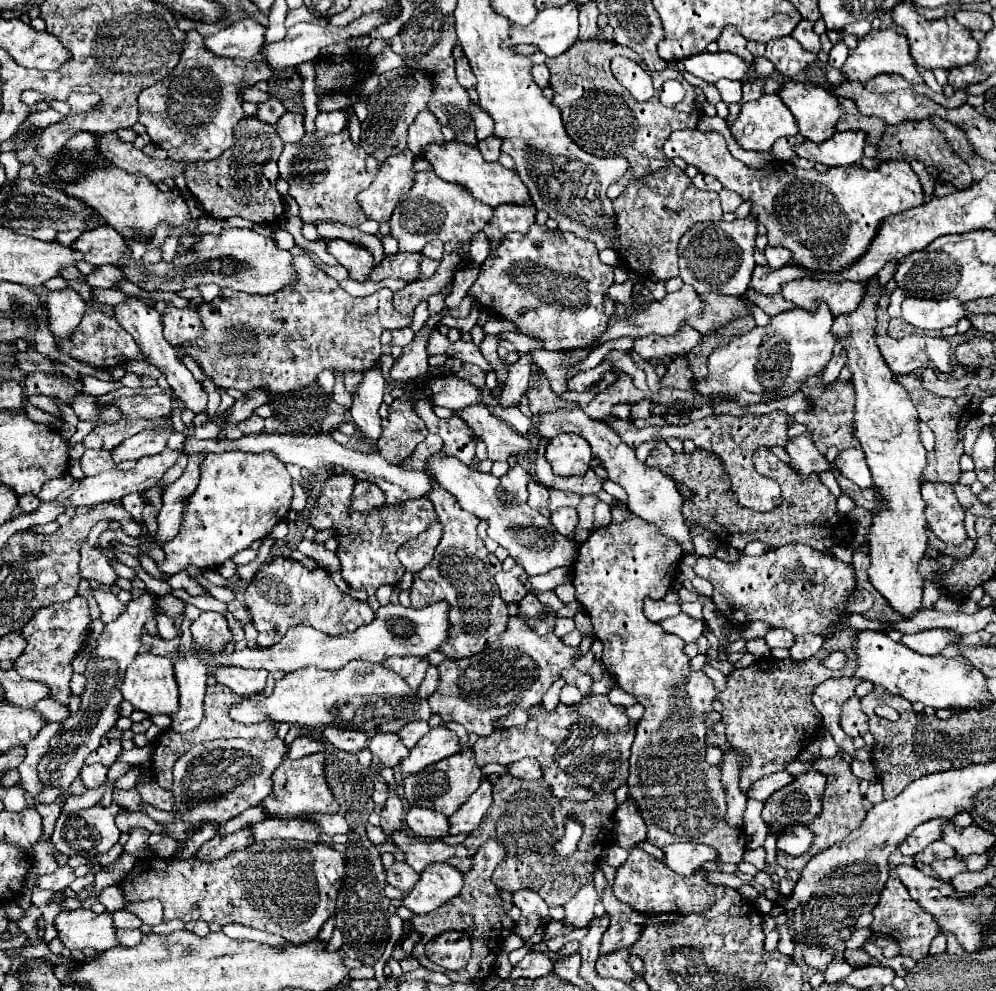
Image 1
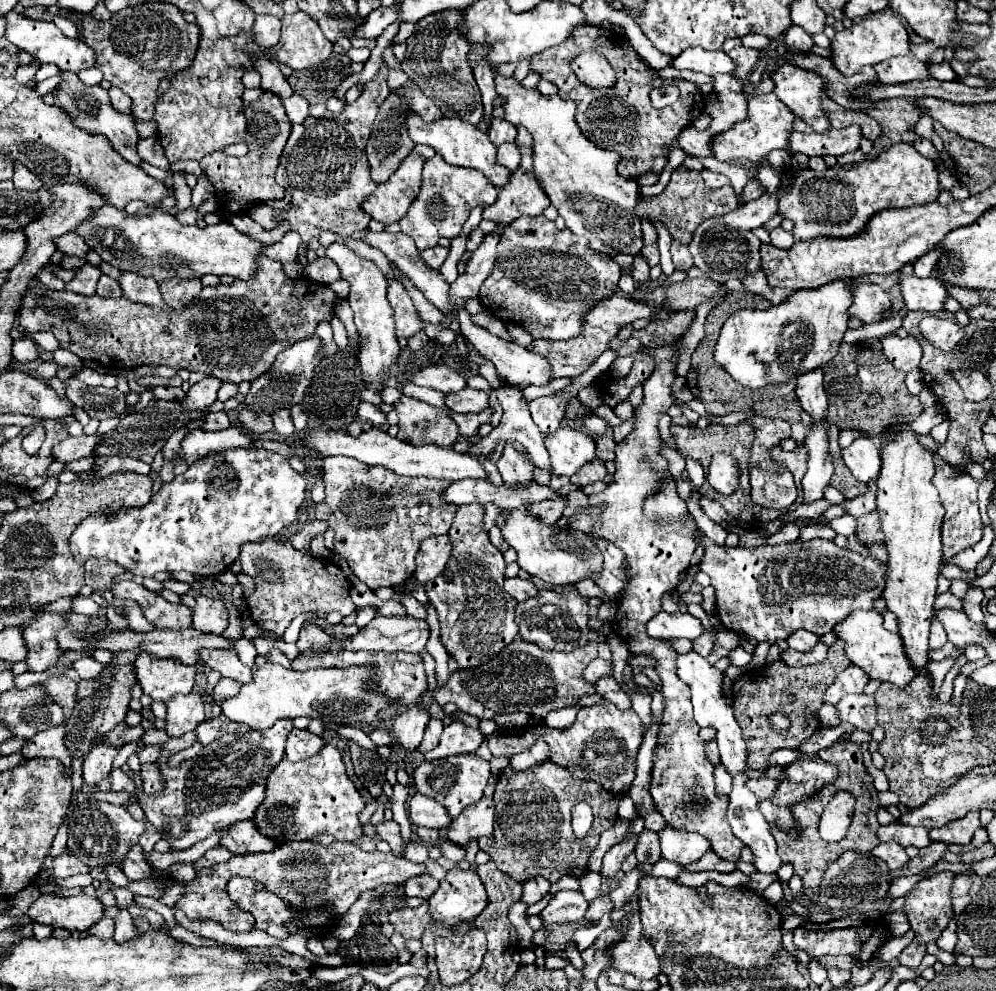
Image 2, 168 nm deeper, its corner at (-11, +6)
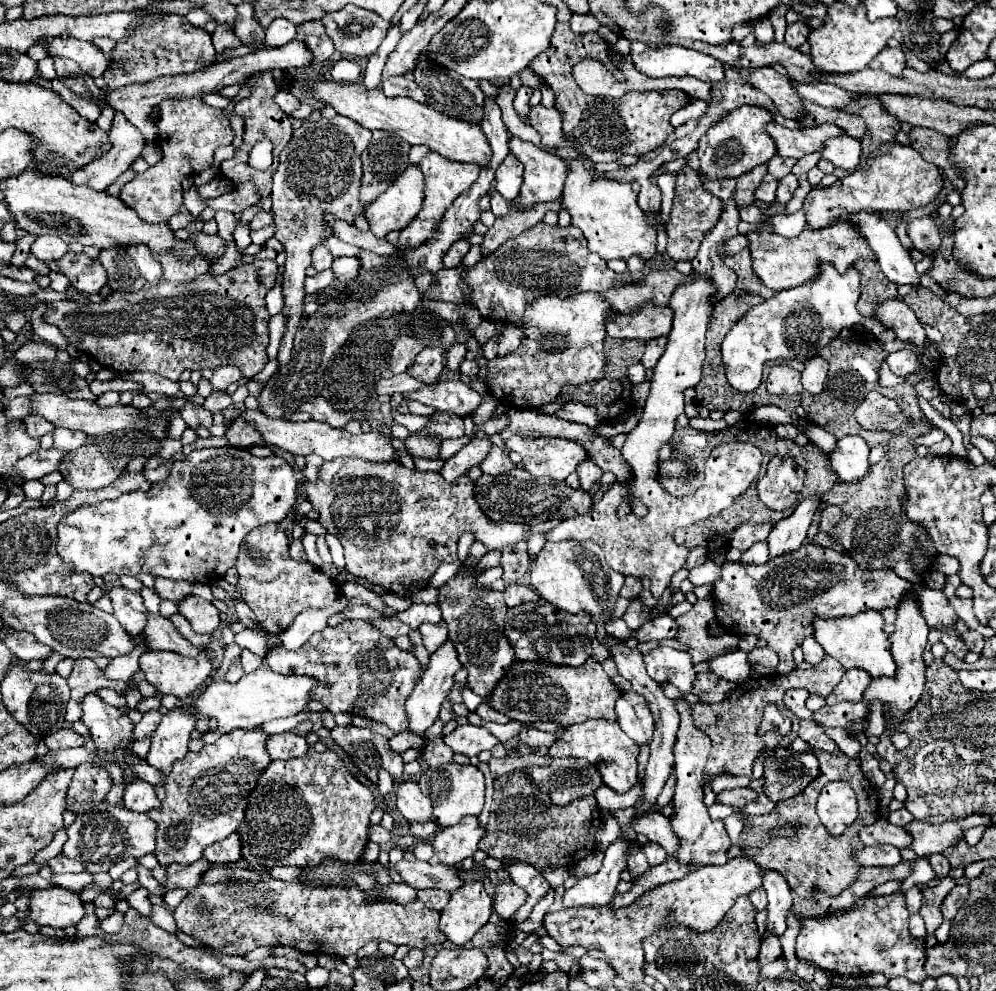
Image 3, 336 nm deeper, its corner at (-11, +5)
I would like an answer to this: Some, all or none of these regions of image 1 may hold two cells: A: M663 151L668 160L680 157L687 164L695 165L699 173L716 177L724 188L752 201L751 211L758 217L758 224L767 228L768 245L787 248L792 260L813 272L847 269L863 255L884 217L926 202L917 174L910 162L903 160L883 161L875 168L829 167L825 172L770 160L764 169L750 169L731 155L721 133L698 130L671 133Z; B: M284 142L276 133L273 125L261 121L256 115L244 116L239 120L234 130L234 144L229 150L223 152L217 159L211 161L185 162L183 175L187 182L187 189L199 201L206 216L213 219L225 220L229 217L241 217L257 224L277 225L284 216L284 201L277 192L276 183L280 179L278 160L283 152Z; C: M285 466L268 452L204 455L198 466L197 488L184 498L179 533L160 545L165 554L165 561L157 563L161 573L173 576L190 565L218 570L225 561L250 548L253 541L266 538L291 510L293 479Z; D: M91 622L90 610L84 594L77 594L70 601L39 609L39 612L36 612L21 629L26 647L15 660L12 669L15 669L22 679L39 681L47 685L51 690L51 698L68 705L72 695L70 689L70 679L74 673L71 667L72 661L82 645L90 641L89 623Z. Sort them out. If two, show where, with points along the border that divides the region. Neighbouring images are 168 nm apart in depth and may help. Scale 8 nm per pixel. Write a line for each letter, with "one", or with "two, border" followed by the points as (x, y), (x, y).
A: one
B: one
C: one
D: one

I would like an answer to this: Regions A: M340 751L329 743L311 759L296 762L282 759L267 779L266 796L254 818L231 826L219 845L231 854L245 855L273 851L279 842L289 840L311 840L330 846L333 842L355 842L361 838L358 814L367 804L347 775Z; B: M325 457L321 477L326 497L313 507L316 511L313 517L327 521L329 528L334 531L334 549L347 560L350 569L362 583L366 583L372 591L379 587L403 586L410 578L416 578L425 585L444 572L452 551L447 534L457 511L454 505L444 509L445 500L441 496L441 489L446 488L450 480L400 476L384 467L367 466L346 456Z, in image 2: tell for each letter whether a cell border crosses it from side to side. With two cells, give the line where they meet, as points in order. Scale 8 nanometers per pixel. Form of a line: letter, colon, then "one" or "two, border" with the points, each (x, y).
A: two, border (253, 818), (254, 824), (263, 834), (278, 842)
B: two, border (446, 534), (431, 534), (418, 546), (414, 558), (413, 577)

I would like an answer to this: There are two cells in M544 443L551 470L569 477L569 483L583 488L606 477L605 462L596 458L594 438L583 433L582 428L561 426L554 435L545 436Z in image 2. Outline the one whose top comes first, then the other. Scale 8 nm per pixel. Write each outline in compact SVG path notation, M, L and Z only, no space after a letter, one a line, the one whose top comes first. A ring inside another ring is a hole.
M561 426L554 435L545 436L544 443L551 470L556 475L575 475L580 467L596 458L594 438L583 433L582 428Z
M598 458L590 460L590 463L586 463L586 465L580 467L579 471L576 471L575 475L569 477L569 483L583 488L597 481L601 482L608 473L604 464L605 462Z

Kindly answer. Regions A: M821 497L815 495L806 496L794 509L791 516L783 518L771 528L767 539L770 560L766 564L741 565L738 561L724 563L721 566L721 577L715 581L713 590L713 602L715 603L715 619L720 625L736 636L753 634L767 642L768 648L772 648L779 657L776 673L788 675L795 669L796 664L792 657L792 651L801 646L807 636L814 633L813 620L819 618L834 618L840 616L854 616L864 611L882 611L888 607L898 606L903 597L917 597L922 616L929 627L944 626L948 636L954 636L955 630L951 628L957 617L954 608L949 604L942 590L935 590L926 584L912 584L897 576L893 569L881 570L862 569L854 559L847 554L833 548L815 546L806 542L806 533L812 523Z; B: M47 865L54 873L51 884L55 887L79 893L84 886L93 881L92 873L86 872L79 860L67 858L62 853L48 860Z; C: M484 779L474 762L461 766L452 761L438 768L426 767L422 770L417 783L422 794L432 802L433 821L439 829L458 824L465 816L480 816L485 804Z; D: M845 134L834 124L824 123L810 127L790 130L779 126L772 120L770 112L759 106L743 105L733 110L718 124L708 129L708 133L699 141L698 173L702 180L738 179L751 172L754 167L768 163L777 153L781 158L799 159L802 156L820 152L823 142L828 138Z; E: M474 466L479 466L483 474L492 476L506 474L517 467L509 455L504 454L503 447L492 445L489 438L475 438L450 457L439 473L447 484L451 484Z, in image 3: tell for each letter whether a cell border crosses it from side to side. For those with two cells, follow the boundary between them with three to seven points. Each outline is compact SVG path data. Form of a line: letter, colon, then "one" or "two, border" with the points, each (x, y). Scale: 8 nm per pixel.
A: two, border (805, 542), (793, 551), (774, 556), (770, 559)
B: two, border (84, 871), (65, 871), (54, 875)
C: one
D: two, border (772, 122), (769, 122), (764, 130), (773, 141), (776, 153)
E: two, border (492, 445), (485, 455), (478, 465)

